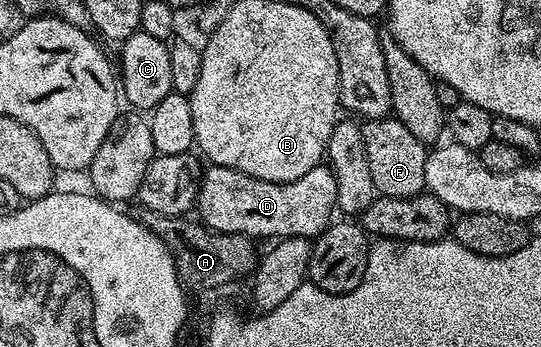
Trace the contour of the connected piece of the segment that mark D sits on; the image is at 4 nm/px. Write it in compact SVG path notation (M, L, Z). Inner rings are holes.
M322 163L294 181L264 181L222 165L209 165L201 174L201 190L195 206L200 224L215 233L238 233L244 237L308 237L316 239L334 220L337 209L337 180L328 164Z

